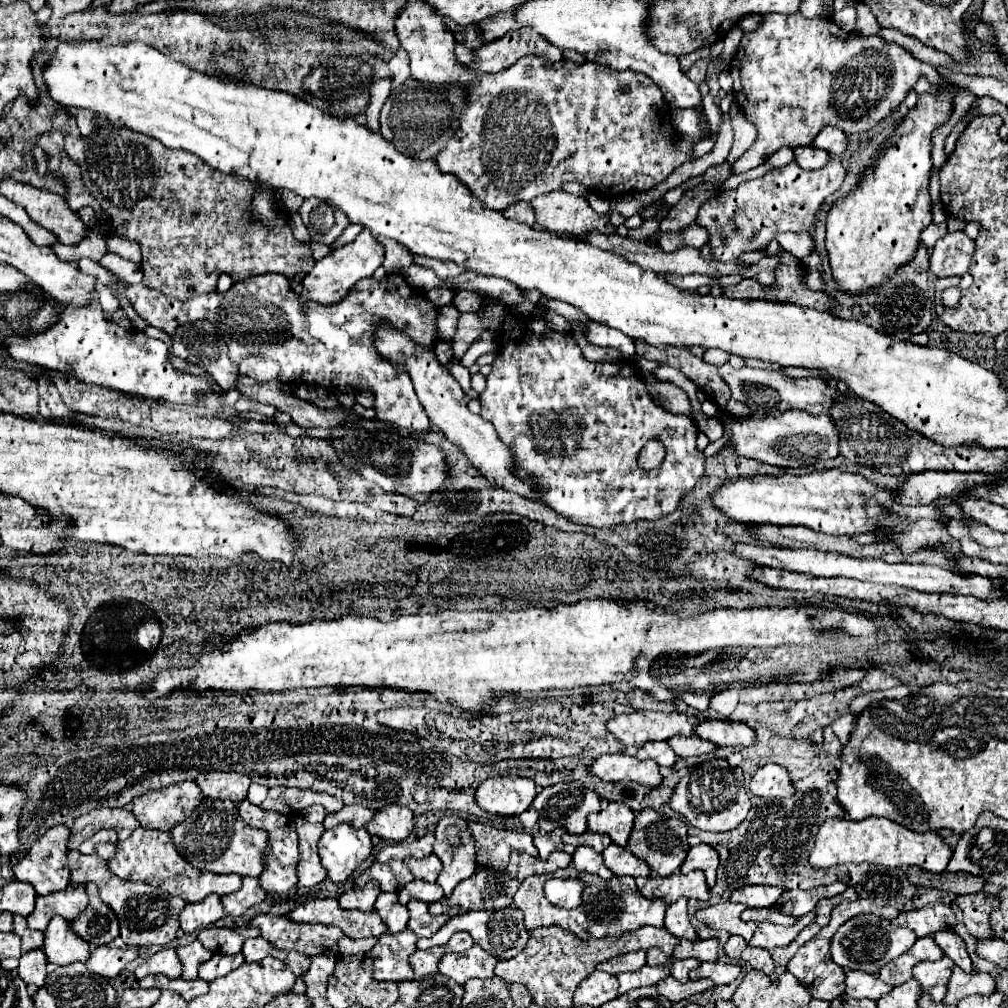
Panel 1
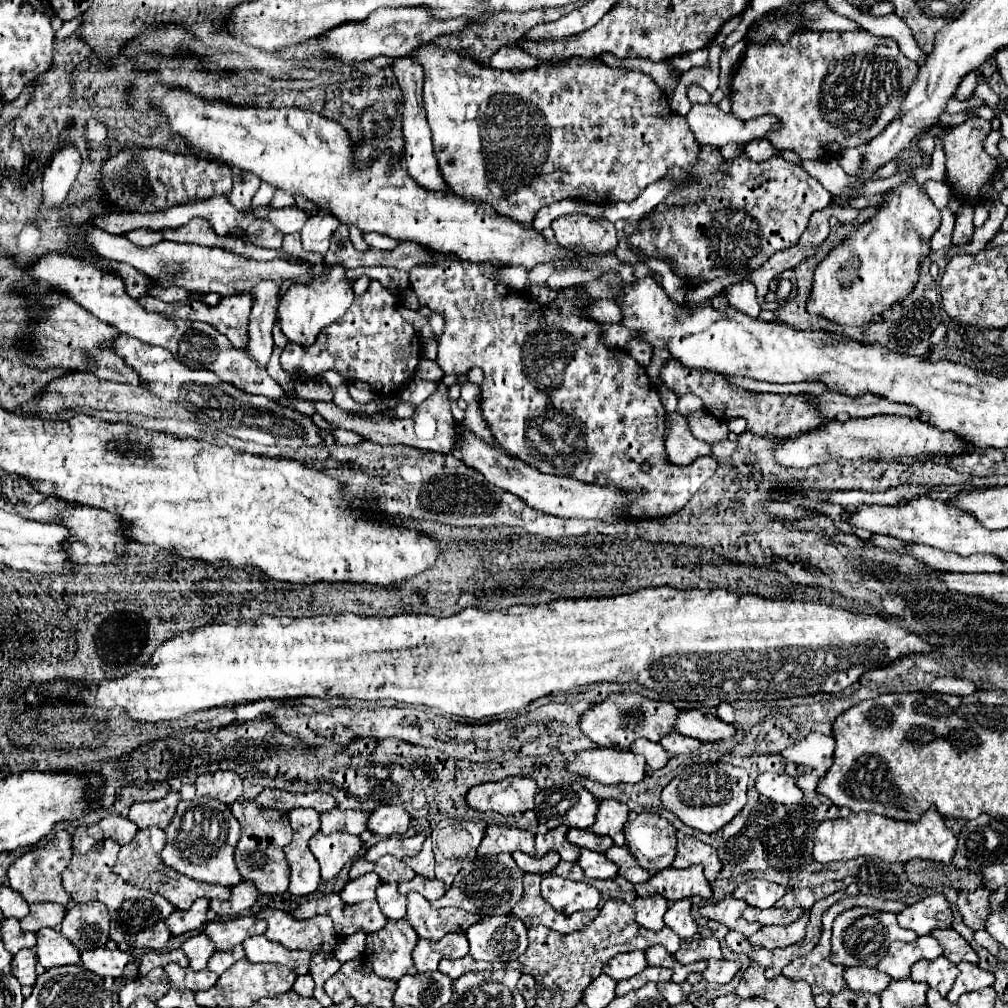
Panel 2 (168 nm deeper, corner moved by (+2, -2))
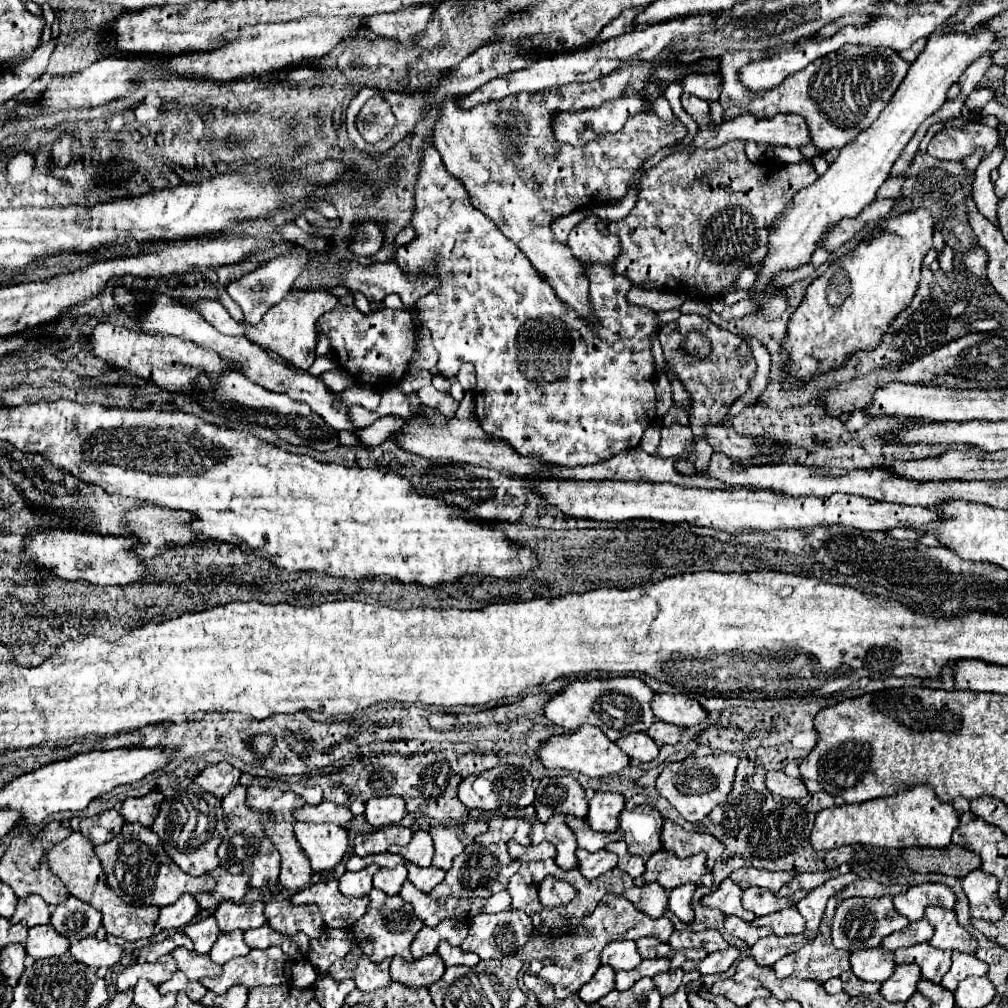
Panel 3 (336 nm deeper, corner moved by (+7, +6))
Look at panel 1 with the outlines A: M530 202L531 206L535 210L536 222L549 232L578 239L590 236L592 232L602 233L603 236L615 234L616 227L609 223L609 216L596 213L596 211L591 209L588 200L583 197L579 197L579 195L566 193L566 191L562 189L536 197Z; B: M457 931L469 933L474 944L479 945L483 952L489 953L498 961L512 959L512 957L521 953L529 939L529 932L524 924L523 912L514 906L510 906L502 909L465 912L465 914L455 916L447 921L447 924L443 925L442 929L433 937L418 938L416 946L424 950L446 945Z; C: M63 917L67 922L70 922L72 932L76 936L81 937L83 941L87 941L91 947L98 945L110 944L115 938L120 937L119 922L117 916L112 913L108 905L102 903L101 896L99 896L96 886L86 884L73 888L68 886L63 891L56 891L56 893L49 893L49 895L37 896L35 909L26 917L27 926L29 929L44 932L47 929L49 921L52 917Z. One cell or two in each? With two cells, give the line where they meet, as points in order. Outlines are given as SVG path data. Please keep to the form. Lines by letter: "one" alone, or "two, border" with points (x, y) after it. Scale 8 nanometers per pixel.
A: one
B: one
C: two, border (85, 886), (86, 906), (77, 916), (69, 921)

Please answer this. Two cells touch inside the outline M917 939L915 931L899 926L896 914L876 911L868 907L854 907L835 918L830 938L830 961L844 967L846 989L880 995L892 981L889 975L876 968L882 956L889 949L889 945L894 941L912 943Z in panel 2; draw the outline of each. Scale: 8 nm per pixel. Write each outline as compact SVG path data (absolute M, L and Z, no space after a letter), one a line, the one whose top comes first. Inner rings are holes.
M854 907L835 918L832 926L830 961L836 965L849 967L876 968L889 945L894 941L912 943L917 941L915 931L899 926L896 914L876 911L868 907Z
M870 967L844 968L844 979L846 989L875 995L883 993L892 981L886 973Z

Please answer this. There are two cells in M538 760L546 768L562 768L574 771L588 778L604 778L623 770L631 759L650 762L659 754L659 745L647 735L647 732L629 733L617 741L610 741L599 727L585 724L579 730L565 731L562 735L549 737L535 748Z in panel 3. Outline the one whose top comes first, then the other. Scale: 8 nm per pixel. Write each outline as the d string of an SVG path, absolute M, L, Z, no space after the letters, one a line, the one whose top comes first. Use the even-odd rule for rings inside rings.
M589 724L573 732L565 731L562 735L549 737L535 748L535 752L546 768L570 769L588 778L604 778L616 774L631 763L631 757L624 754L616 742L610 741L599 727Z
M647 732L629 733L629 735L617 739L615 742L621 751L624 751L624 754L640 762L650 762L656 759L659 754L659 745L647 735Z

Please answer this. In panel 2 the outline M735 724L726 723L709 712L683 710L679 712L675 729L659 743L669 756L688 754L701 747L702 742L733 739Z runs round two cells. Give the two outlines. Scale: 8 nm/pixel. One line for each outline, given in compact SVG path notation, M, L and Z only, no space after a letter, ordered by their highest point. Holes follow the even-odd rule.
M683 710L679 712L674 731L701 742L715 742L733 739L735 724L726 723L709 712Z
M674 730L669 735L665 735L659 743L669 753L669 756L691 754L691 752L699 749L702 745L701 741L692 737L686 737L686 735L681 735L681 733Z

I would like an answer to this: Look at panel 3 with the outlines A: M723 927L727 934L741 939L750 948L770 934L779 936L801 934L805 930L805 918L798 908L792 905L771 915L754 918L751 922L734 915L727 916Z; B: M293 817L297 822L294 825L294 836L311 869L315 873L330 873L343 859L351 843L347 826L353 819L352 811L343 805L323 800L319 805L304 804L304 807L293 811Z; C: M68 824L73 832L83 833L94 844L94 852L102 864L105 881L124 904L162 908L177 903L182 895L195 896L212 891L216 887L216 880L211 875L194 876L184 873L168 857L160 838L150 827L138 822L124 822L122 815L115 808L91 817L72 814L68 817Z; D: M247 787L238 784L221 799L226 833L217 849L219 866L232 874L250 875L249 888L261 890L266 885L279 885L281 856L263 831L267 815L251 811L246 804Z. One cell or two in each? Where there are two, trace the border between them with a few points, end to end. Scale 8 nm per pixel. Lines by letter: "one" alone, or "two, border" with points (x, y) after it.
A: two, border (750, 923), (757, 926), (769, 926), (773, 933)
B: two, border (297, 822), (334, 822), (346, 828)
C: two, border (125, 822), (117, 834), (95, 846)
D: one

